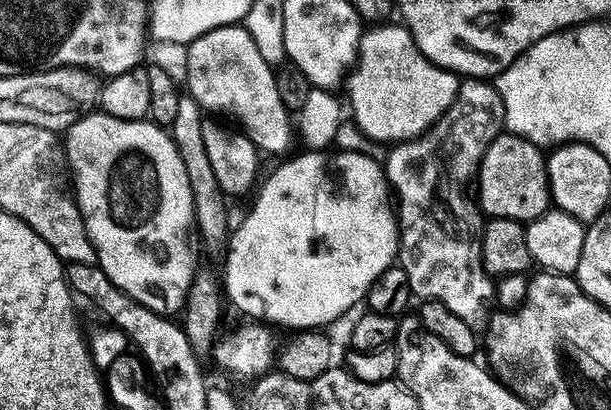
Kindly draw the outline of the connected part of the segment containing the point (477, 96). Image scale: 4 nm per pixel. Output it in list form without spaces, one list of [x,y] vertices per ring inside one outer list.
[[[468,77],[461,82],[460,91],[450,109],[446,109],[444,116],[431,130],[418,139],[395,144],[389,150],[392,152],[388,160],[382,163],[400,224],[398,266],[406,269],[413,296],[420,301],[446,305],[450,313],[462,317],[462,321],[466,321],[466,325],[478,333],[487,332],[493,318],[496,288],[493,276],[485,271],[482,261],[482,237],[486,219],[470,188],[490,141],[497,139],[504,130],[504,106],[495,86],[491,82]]]

